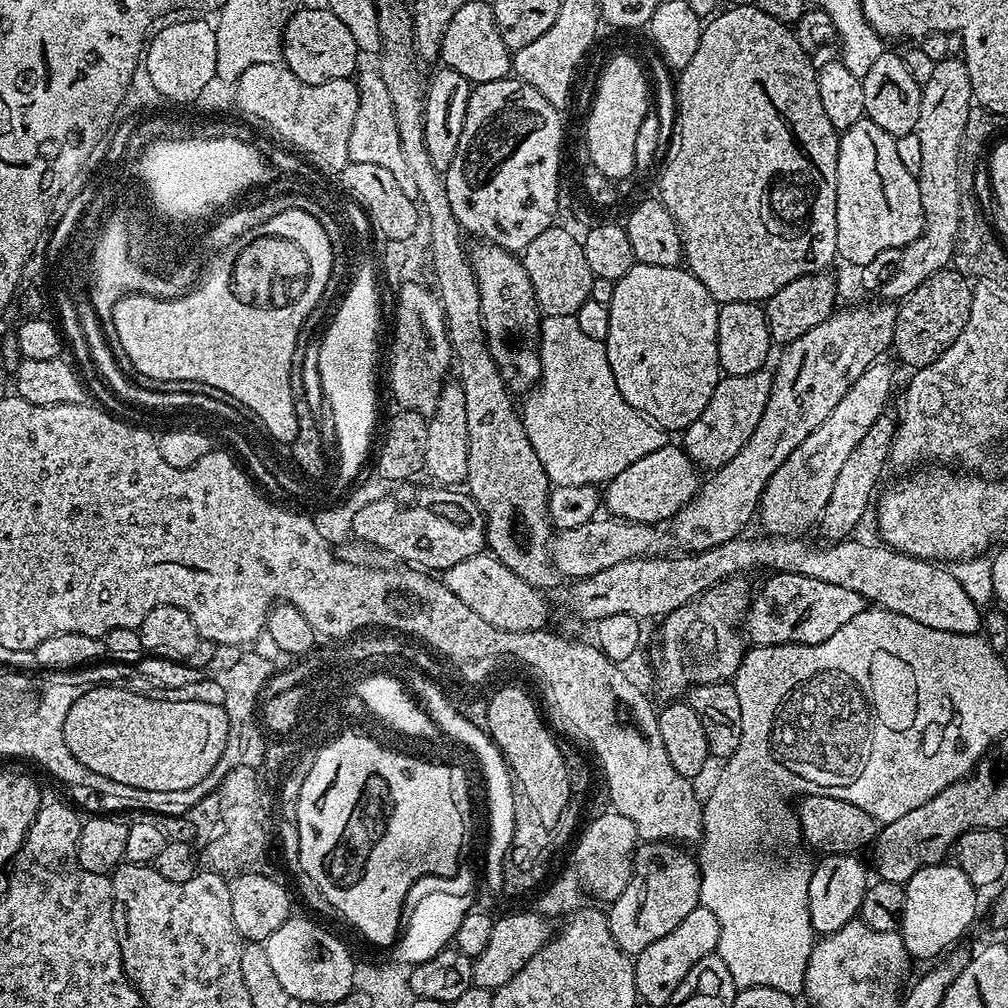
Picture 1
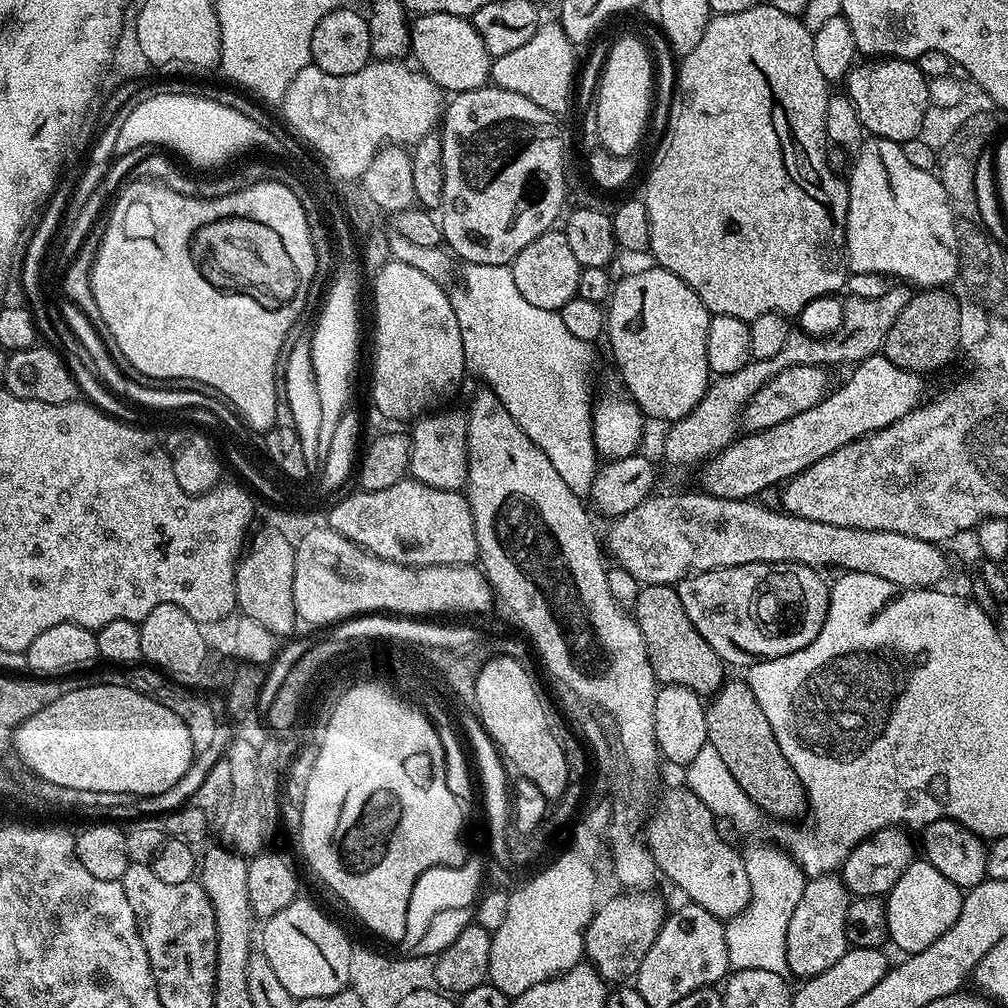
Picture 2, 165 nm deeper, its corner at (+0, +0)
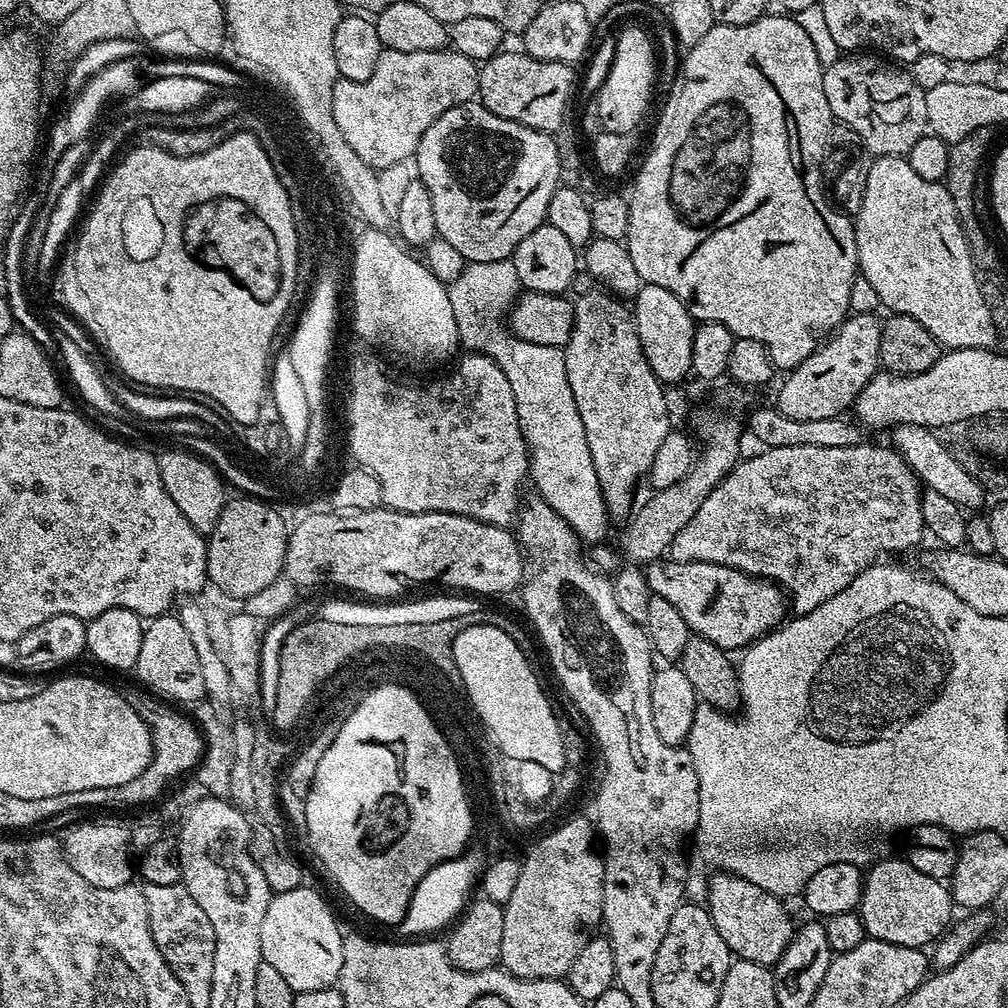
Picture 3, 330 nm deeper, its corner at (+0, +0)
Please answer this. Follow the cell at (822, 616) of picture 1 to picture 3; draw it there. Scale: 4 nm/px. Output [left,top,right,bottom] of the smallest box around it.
[644,560,790,650]

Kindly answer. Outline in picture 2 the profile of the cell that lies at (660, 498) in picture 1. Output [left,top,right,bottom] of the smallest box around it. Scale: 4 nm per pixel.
[699,354,925,500]

